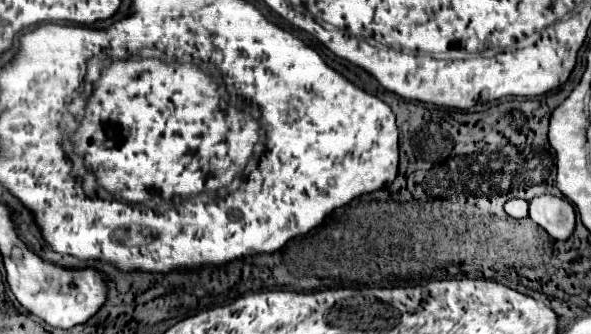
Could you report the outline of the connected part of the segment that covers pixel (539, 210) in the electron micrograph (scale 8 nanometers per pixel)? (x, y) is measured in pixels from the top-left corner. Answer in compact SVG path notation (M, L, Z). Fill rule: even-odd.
M551 194L537 196L529 202L529 218L555 240L567 240L575 228L573 206L565 198Z

